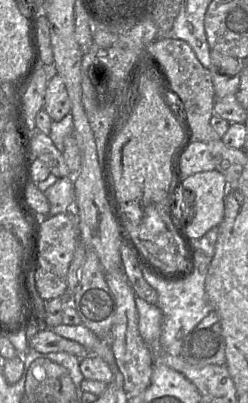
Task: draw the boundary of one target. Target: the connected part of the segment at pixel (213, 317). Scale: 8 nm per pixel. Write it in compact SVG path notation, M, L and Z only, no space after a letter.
M212 310L183 338L178 356L193 365L226 364L225 339L216 311Z

